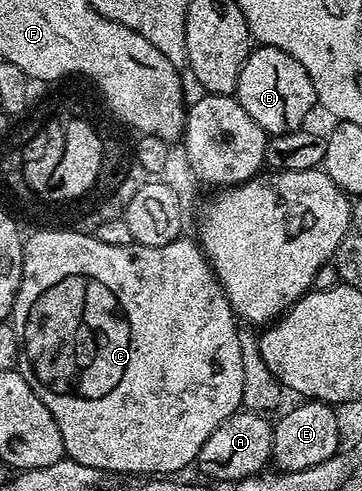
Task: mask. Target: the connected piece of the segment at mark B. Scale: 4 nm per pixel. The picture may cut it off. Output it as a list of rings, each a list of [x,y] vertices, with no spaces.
[[[261,44],[253,47],[248,53],[246,62],[238,74],[238,86],[234,93],[236,101],[258,122],[258,126],[268,136],[277,136],[287,132],[298,132],[311,114],[312,108],[317,107],[314,82],[298,62],[298,58],[290,58],[286,50],[278,50],[274,46]]]

